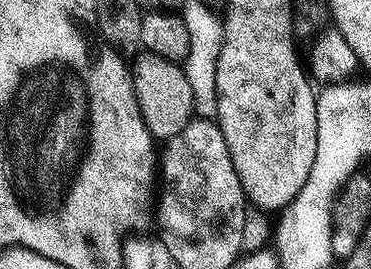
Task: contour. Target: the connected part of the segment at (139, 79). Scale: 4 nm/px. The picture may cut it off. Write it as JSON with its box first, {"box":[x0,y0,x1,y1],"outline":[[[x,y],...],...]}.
{"box":[133,52,195,143],"outline":[[[139,52],[133,61],[134,94],[140,107],[140,115],[151,135],[165,143],[176,136],[195,116],[194,96],[192,87],[188,84],[188,75],[179,62],[169,61],[155,53]]]}

